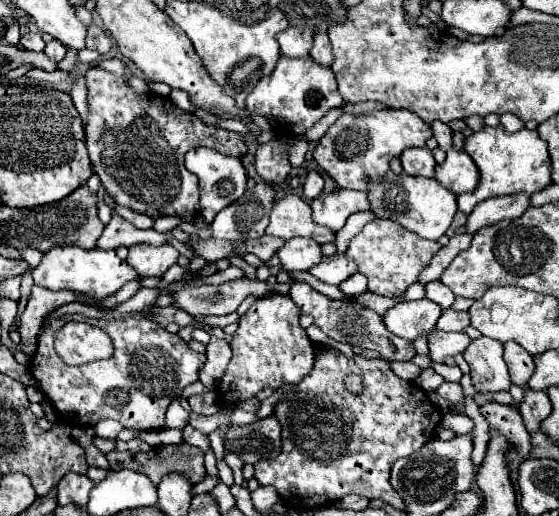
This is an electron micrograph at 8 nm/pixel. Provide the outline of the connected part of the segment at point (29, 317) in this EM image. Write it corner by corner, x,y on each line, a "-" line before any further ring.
40,286
32,288
32,294
28,298
28,306
22,314
22,326
20,326
20,336
22,336
22,346
24,346
24,354
34,354
36,352
36,336
40,330
40,322
44,320
44,316
48,316
52,310
56,310
58,306
76,302
78,294
72,292
54,292
54,290
44,290

